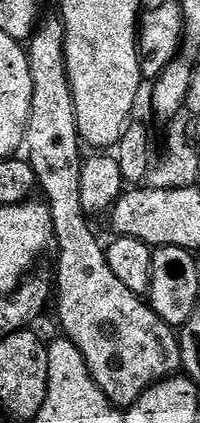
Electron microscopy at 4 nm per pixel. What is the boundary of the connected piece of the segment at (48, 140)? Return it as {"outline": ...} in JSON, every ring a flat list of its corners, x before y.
{"outline":[[55,18,55,20,44,19,42,23,35,29,29,43,26,45,25,51,27,61,29,62,29,70,33,74,33,106,29,114,29,122,27,123,27,138,25,141,25,159,35,172,35,179,41,192,47,195,46,203,49,205,51,213,51,226,53,229,53,240,57,245,59,243,59,284,57,280,57,304,59,300,59,320,63,323,62,330,68,340,79,348,80,354,83,355,84,362,91,372,92,378,97,386,107,395,115,406,130,406,137,402,137,398,141,398,141,394,145,394,145,390,154,387,155,384,162,383,168,376,176,375,183,367,183,359,179,353,179,337,176,329,165,323,165,321,151,309,150,303,146,299,140,298,137,294,133,294,133,290,129,290,129,286,125,286,125,282,121,282,121,278,117,278,117,274,113,274,113,270,109,270,109,262,107,261,107,253,104,245,99,245,99,240,95,237,95,232,91,229,88,213,83,211,83,203,81,202,81,170,83,169,84,157,79,156,79,148,81,149,81,141,79,131,77,130,77,118,75,117,75,103,73,102,73,94,71,93,71,83,67,77,67,59,63,53,63,21]]}

